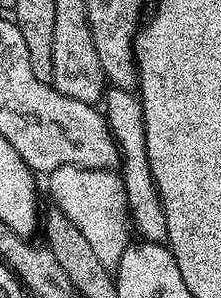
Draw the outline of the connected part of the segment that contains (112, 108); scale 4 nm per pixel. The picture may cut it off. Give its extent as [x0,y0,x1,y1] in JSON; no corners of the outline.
[101,86,167,242]

